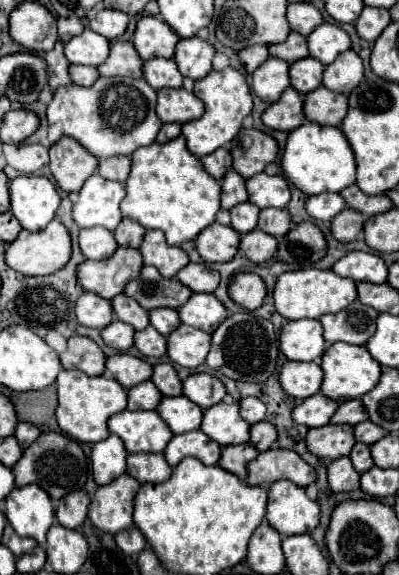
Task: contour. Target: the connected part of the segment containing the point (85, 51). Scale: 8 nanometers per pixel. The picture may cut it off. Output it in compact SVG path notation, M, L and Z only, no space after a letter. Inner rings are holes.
M85 28L81 34L73 36L69 42L65 42L65 58L71 64L87 64L87 66L99 66L109 56L109 42Z

